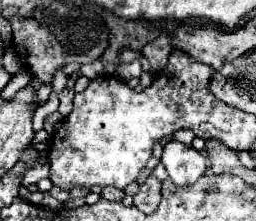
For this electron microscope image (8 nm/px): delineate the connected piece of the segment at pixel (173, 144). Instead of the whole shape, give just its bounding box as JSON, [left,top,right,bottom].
[161,140,207,186]

